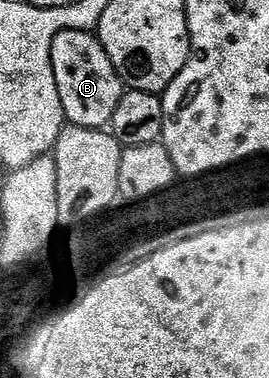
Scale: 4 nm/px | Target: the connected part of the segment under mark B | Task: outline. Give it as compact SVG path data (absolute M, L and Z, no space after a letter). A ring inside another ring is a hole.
M89 31L60 33L56 41L52 41L52 73L56 73L56 90L60 93L60 105L64 105L64 117L69 126L97 131L109 128L112 113L116 113L116 105L120 105L124 84L97 34Z

